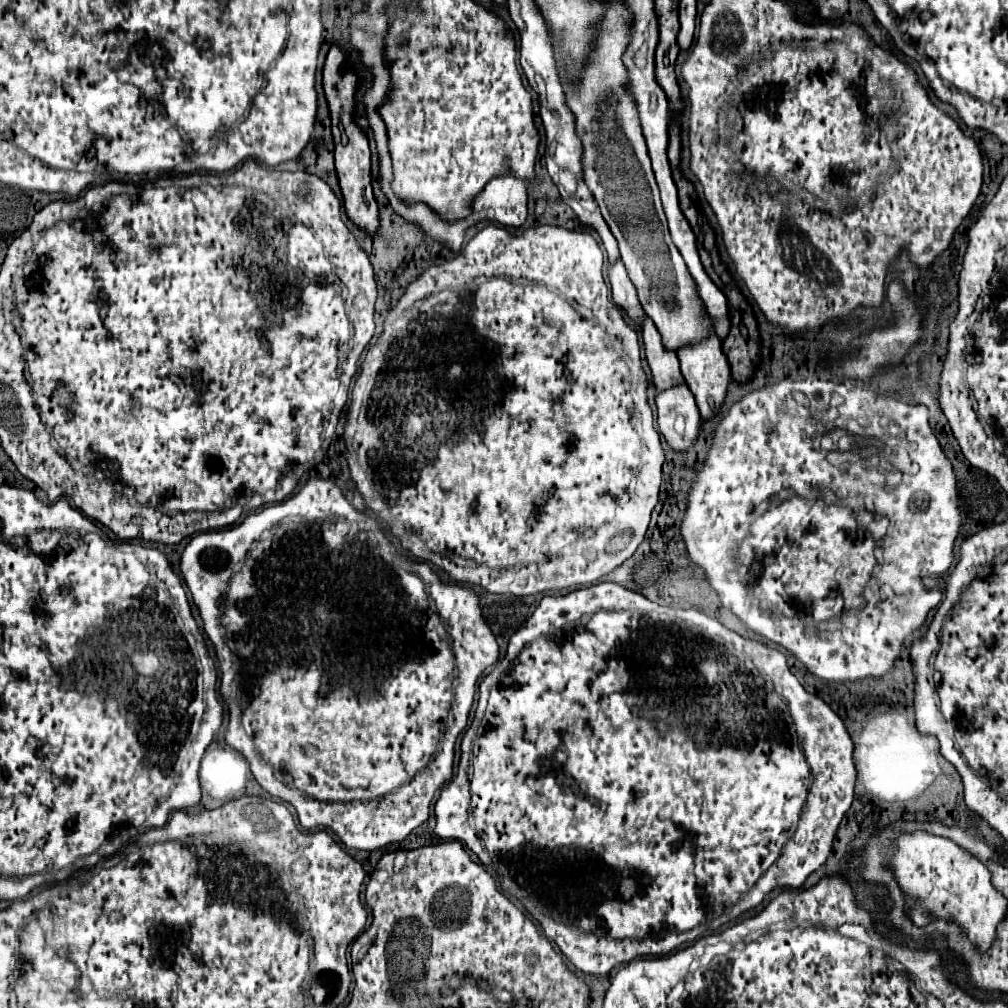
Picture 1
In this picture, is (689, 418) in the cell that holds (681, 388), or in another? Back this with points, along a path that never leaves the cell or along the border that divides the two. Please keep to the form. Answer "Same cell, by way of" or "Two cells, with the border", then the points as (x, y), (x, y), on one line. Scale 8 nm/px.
Same cell, by way of (683, 403)

